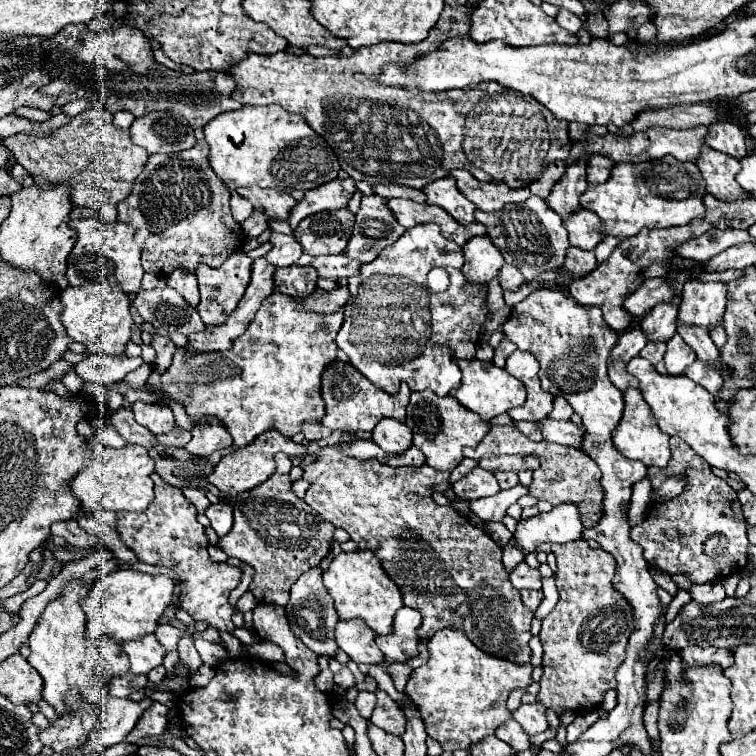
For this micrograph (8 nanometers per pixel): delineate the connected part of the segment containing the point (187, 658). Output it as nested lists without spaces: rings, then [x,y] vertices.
[[[186,634],[178,642],[178,654],[180,654],[180,664],[186,668],[188,676],[196,674],[198,668],[202,666],[202,660],[200,660],[200,654],[196,652],[196,648],[194,648],[194,642],[192,642],[192,636],[190,634]]]

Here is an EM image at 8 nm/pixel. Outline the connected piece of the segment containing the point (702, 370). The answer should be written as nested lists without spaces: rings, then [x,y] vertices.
[[[692,362],[688,368],[686,368],[686,376],[690,380],[694,380],[696,384],[704,386],[712,396],[718,396],[718,392],[722,390],[722,376],[718,374],[718,370],[714,370],[712,366],[706,366],[704,362]]]

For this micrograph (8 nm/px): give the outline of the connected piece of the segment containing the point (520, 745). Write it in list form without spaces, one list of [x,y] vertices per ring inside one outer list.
[[[508,720],[506,724],[498,726],[496,736],[498,736],[500,740],[504,740],[506,744],[510,744],[516,752],[522,752],[522,750],[530,748],[528,734],[526,734],[526,732],[522,730],[522,726],[518,726],[518,722],[514,722],[514,720]]]

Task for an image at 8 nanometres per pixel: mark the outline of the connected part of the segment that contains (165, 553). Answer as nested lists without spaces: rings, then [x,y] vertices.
[[[152,472],[154,480],[154,500],[148,510],[140,514],[116,512],[116,530],[122,542],[146,564],[166,566],[174,570],[180,578],[180,610],[188,612],[196,622],[206,622],[210,628],[232,632],[232,614],[234,606],[228,604],[230,592],[238,586],[242,578],[242,570],[238,566],[230,566],[226,562],[212,562],[208,556],[208,538],[204,534],[204,526],[196,520],[196,508],[190,504],[180,488],[164,482],[156,472]]]

